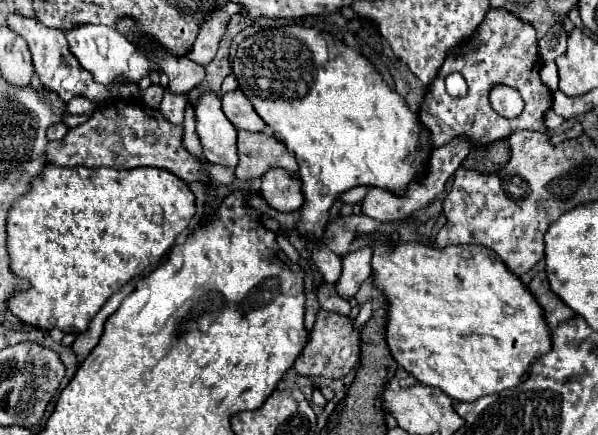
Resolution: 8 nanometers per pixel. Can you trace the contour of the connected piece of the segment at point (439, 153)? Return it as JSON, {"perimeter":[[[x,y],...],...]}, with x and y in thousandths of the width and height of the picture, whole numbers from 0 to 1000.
{"perimeter":[[[756,317],[749,331],[736,336],[736,340],[726,340],[719,349],[719,368],[716,368],[716,386],[709,395],[706,409],[699,409],[696,418],[686,418],[686,428],[672,441],[672,446],[659,446],[645,432],[622,432],[612,455],[605,460],[605,487],[625,506],[635,506],[635,510],[662,510],[662,506],[676,506],[682,501],[689,487],[702,483],[702,478],[712,478],[729,451],[736,451],[746,432],[746,418],[753,414],[753,405],[769,386],[773,368],[783,359],[786,349],[786,326],[779,317]]]}

